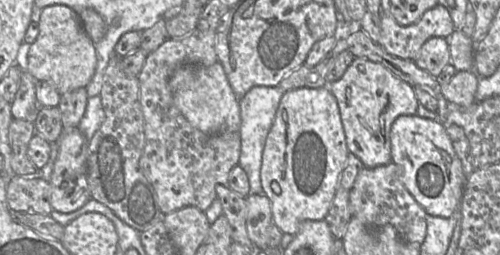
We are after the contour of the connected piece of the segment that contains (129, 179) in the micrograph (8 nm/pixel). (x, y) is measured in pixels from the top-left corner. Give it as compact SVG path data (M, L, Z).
M198 30L182 38L167 38L155 51L147 54L145 63L138 77L128 76L122 69L122 58L114 54L105 70L103 84L100 91L101 103L105 112L105 120L94 133L88 144L86 167L87 181L91 197L106 205L111 211L123 222L133 227L138 232L150 229L159 222L163 222L165 214L171 213L183 207L196 207L205 212L212 202L217 198L216 186L227 186L228 175L230 170L239 162L241 151L241 139L239 132L226 134L207 134L193 127L180 110L176 107L173 100L171 88L169 86L169 78L171 74L180 66L210 66L218 62L215 52L215 31Z

